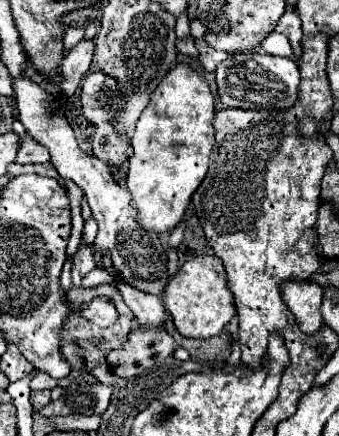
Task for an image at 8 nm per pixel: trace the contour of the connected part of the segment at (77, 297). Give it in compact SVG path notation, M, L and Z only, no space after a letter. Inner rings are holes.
M105 283L94 288L72 285L67 293L67 303L70 307L73 307L75 311L73 311L73 315L65 321L63 329L61 329L61 343L63 343L61 349L63 349L65 359L69 359L69 363L73 363L73 369L83 371L83 375L85 375L85 373L91 373L91 369L93 369L103 357L107 357L107 351L109 351L111 347L121 347L121 343L125 341L125 335L132 329L134 316L131 310L126 307L126 305L123 305L124 301L114 283ZM96 296L110 296L110 299L112 299L119 313L118 320L112 326L105 327L105 329L101 329L101 327L89 323L89 321L83 319L79 311L77 311L81 305L89 303L89 301ZM73 317L77 319L77 327L67 327L67 325L73 321ZM85 323L87 323L89 327L83 327Z

